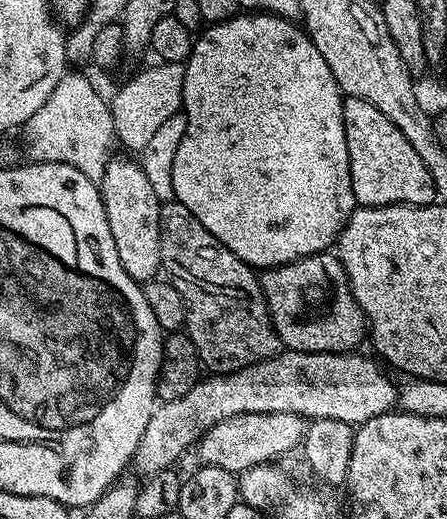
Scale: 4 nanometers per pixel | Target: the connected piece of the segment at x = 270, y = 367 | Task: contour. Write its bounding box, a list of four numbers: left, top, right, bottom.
[133,349,399,479]

